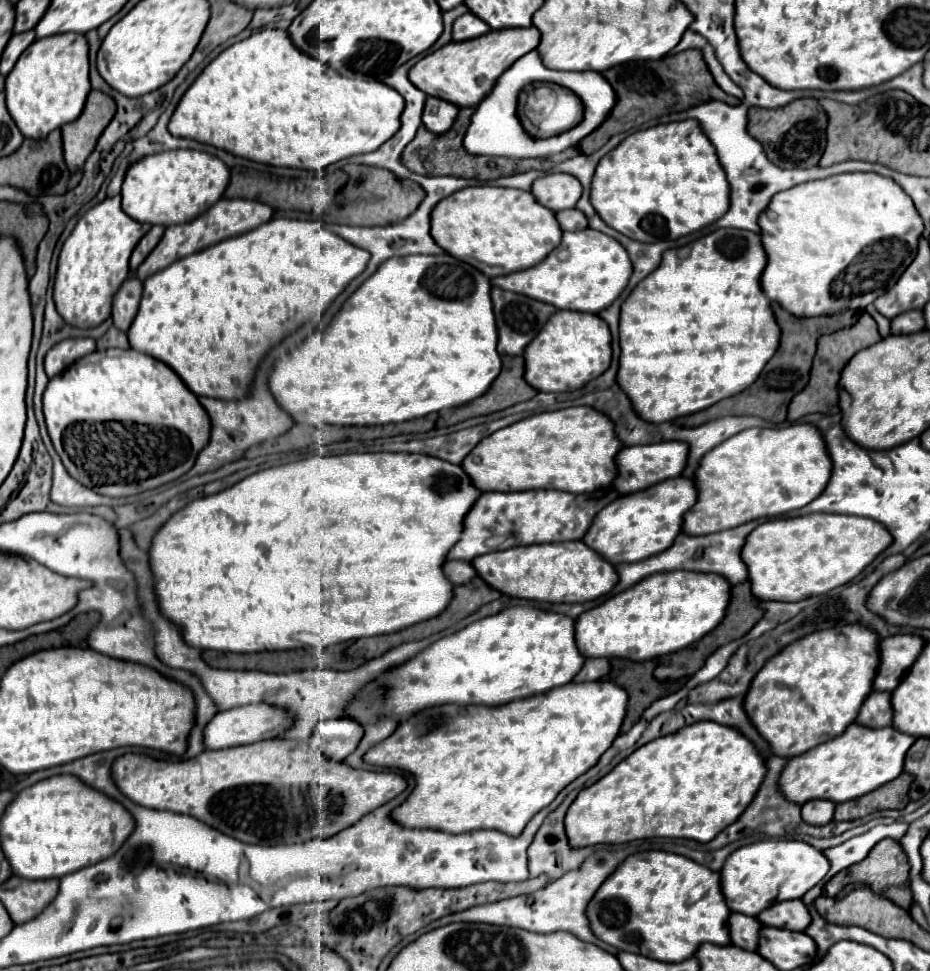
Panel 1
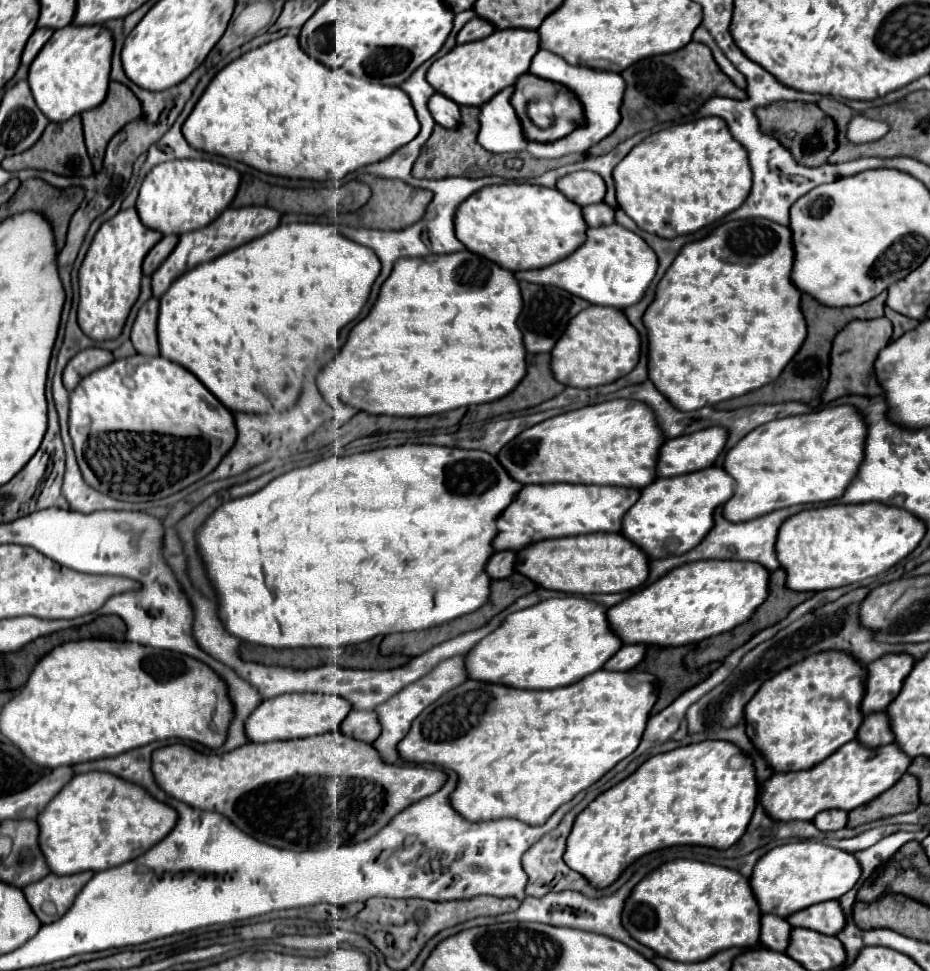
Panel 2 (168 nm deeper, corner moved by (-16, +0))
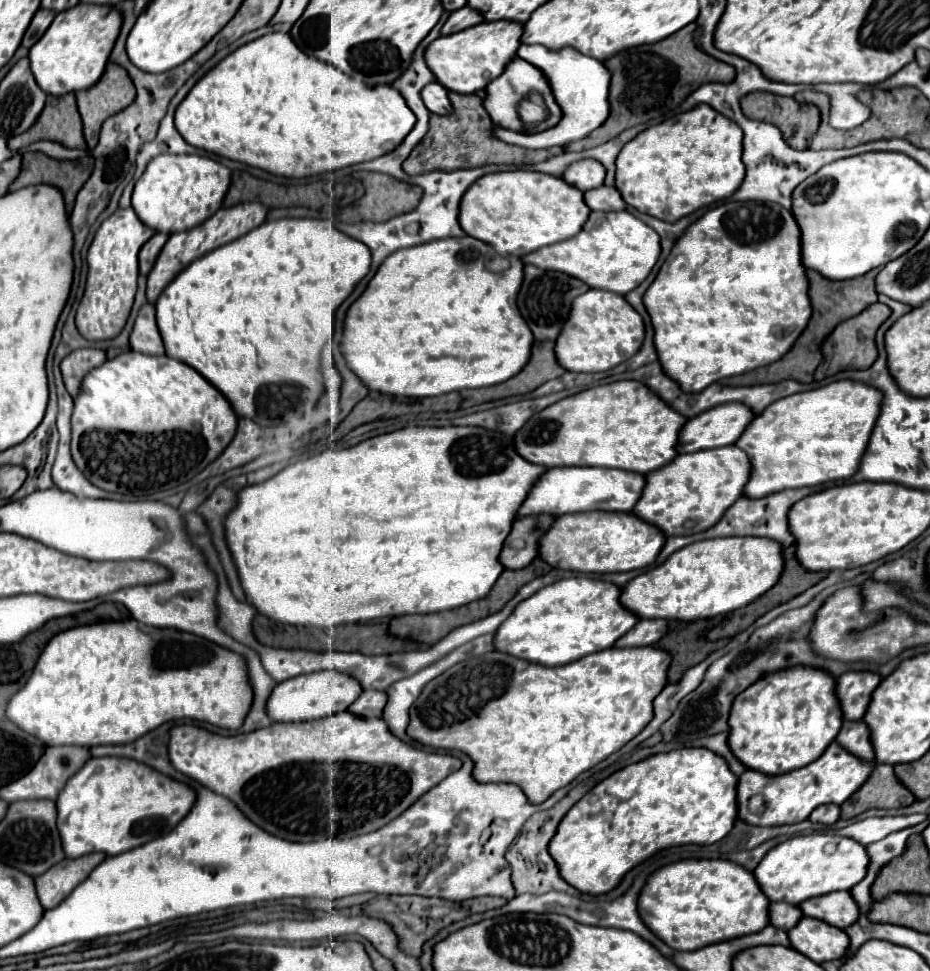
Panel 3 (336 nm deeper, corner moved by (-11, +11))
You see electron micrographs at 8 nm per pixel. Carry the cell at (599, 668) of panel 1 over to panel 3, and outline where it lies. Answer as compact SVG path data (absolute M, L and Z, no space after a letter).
M641 618L639 624L635 624L623 638L619 638L619 642L615 642L615 646L619 648L631 648L631 646L651 646L655 642L659 642L665 634L667 634L669 626L667 620L647 620Z

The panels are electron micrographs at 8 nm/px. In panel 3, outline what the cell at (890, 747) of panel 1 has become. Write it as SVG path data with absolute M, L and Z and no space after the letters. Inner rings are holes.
M833 742L829 744L829 748L823 752L821 758L787 774L767 776L761 772L745 770L739 776L739 784L737 784L737 818L753 826L777 826L777 824L783 826L783 824L803 822L821 804L841 806L869 778L869 774L873 772L873 766L875 762L863 762L853 754L849 754L847 750L843 750L837 742ZM755 794L763 794L767 802L761 814L753 814L747 808L749 798Z

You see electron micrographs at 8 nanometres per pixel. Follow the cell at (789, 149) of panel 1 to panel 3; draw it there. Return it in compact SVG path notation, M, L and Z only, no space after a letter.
M751 92L747 94L743 100L741 100L741 110L747 118L755 118L755 120L765 120L765 122L771 122L775 124L783 138L797 150L803 150L807 148L807 140L809 136L817 130L819 126L819 110L813 106L813 104L799 104L795 106L793 102L785 106L785 96L775 96L775 94L769 94L769 92Z

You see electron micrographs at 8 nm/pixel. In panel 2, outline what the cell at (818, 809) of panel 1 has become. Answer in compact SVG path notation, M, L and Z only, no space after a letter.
M828 809L814 817L814 825L820 831L838 831L846 827L846 821L848 821L848 813L844 813L842 809Z

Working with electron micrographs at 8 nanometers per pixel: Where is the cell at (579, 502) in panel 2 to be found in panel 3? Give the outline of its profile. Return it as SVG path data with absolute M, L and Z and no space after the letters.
M565 466L565 468L551 468L547 470L533 490L529 492L527 500L523 502L519 516L551 512L551 514L573 514L573 512L587 512L587 510L609 510L609 512L629 512L633 510L635 502L639 500L645 486L643 474L631 474L625 470L603 470L603 468L579 468L579 466Z

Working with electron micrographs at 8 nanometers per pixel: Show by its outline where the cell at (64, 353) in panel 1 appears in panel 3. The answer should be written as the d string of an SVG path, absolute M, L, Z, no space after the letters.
M83 348L83 350L75 350L71 352L67 358L63 358L61 362L61 372L63 372L63 382L67 386L67 392L77 398L79 394L79 386L81 380L99 364L103 364L107 360L103 350L95 350L95 348Z

